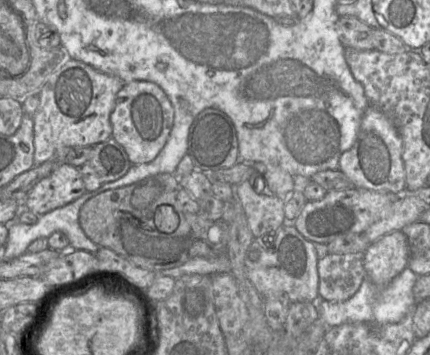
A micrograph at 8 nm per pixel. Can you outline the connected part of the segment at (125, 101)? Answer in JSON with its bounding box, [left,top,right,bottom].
[110,81,174,165]

